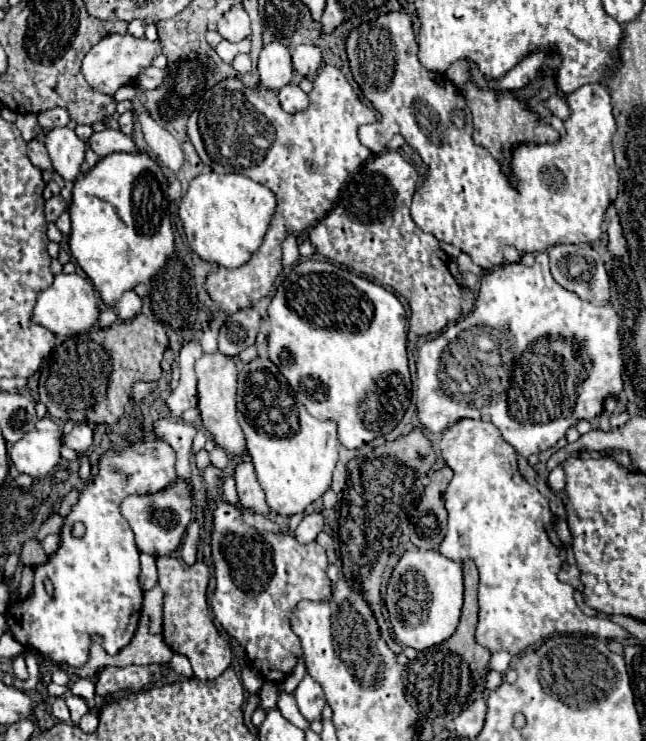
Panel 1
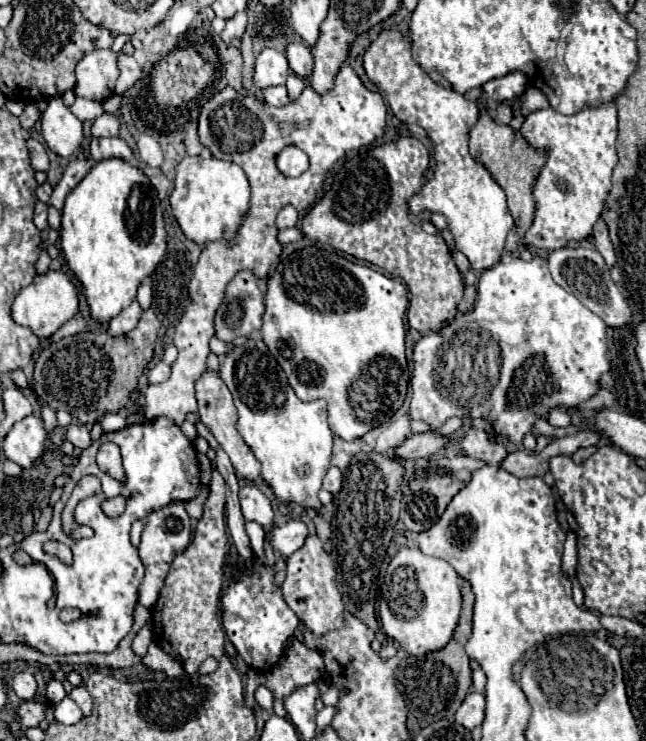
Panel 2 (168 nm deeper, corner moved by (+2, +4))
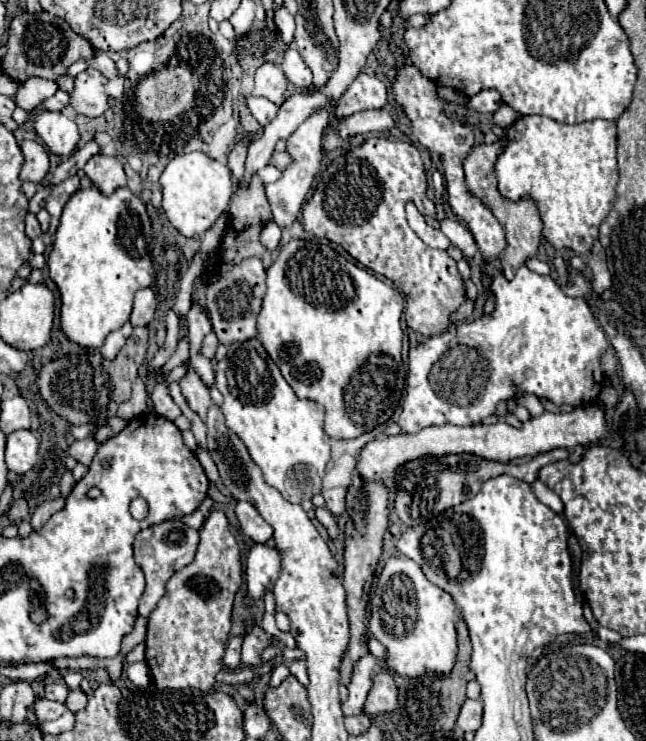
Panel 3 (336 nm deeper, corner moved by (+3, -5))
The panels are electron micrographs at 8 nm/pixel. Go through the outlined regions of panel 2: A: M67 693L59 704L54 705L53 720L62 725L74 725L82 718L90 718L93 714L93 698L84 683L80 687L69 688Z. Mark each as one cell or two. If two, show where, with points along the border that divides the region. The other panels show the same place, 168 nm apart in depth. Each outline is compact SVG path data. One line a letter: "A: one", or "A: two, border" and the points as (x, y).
A: two, border (67, 695), (75, 702), (84, 717)

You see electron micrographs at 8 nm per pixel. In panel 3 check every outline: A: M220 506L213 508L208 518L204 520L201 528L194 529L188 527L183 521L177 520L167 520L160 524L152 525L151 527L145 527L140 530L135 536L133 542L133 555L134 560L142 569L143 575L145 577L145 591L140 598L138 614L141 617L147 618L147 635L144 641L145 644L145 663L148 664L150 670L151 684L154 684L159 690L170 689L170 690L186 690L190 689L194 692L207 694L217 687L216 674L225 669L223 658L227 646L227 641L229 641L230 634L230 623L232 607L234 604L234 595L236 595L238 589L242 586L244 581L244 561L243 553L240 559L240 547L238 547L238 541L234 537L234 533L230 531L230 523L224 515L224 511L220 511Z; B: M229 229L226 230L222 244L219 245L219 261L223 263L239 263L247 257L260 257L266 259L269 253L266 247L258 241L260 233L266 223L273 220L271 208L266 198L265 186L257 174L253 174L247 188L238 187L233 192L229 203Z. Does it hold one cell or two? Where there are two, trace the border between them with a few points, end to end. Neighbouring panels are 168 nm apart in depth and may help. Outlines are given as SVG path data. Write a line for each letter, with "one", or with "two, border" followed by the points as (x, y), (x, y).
A: two, border (199, 529), (199, 541), (193, 558), (165, 583), (163, 595), (147, 618)
B: one

